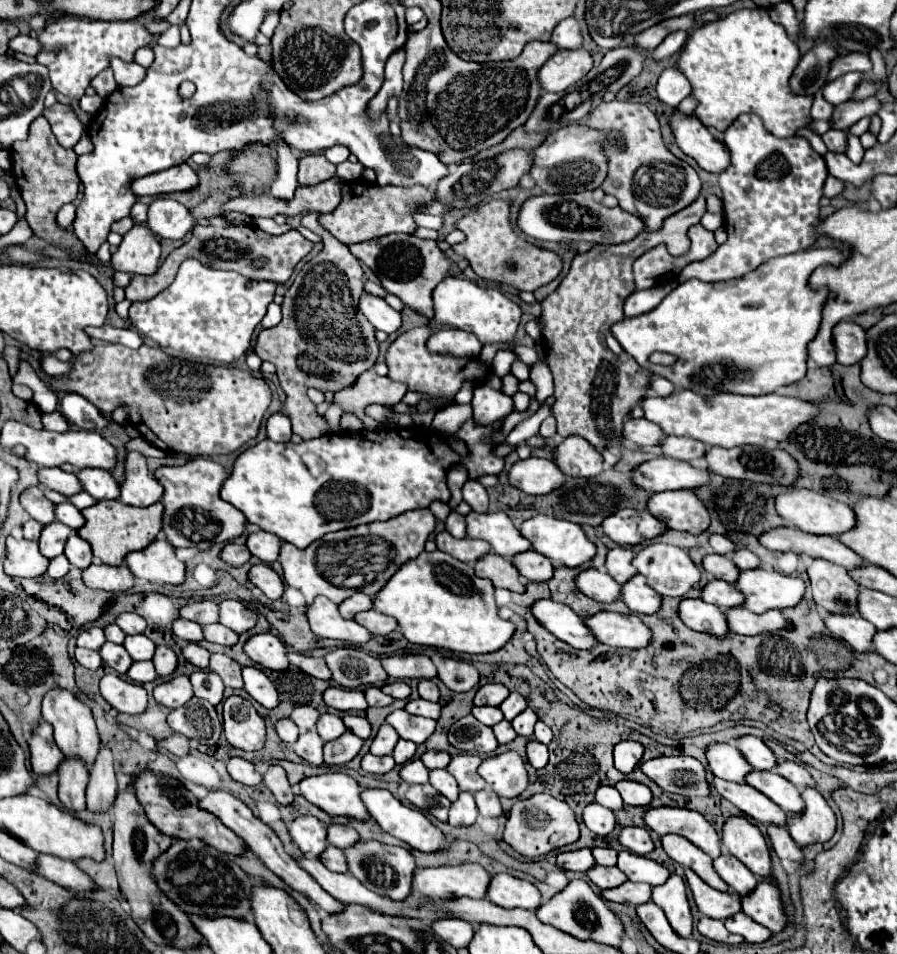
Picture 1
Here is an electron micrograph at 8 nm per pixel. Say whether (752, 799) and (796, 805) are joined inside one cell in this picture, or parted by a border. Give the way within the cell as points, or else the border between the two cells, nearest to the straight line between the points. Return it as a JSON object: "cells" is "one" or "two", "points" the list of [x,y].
{"cells":"two","points":[[746,783],[755,788],[755,790],[765,794],[767,798],[775,801],[777,806],[790,817]]}

